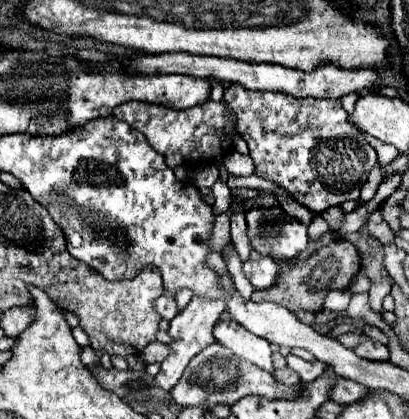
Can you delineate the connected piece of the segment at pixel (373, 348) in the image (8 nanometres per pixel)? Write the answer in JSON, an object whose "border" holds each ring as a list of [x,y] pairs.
{"border":[[[372,338],[360,342],[360,344],[354,348],[354,352],[356,352],[360,358],[368,358],[368,360],[388,360],[388,356],[390,356],[390,354],[388,354],[388,348],[386,348],[382,342],[372,340]]]}

